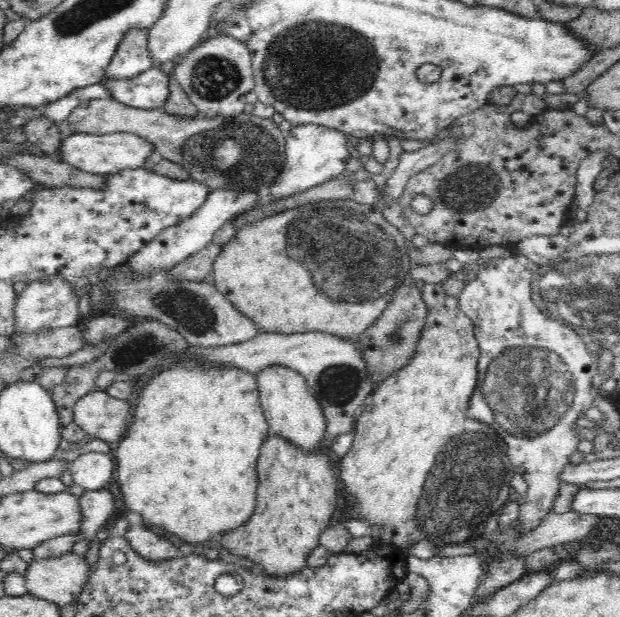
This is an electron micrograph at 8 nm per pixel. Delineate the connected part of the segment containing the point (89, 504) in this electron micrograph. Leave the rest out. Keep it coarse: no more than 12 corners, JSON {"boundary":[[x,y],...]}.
{"boundary":[[109,489],[86,491],[79,498],[80,531],[87,541],[111,518]]}

